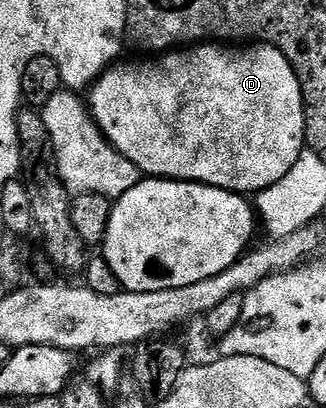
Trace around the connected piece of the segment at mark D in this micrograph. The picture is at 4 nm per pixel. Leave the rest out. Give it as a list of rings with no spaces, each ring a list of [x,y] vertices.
[[[200,44],[195,48],[180,48],[163,55],[164,62],[128,62],[125,66],[113,65],[92,83],[86,94],[86,105],[96,127],[108,138],[108,142],[126,160],[130,160],[145,175],[158,178],[175,178],[181,182],[200,182],[203,186],[213,186],[232,190],[235,194],[255,196],[260,191],[278,184],[290,168],[294,168],[298,156],[306,148],[304,140],[304,93],[300,87],[294,68],[273,46],[263,44]]]

